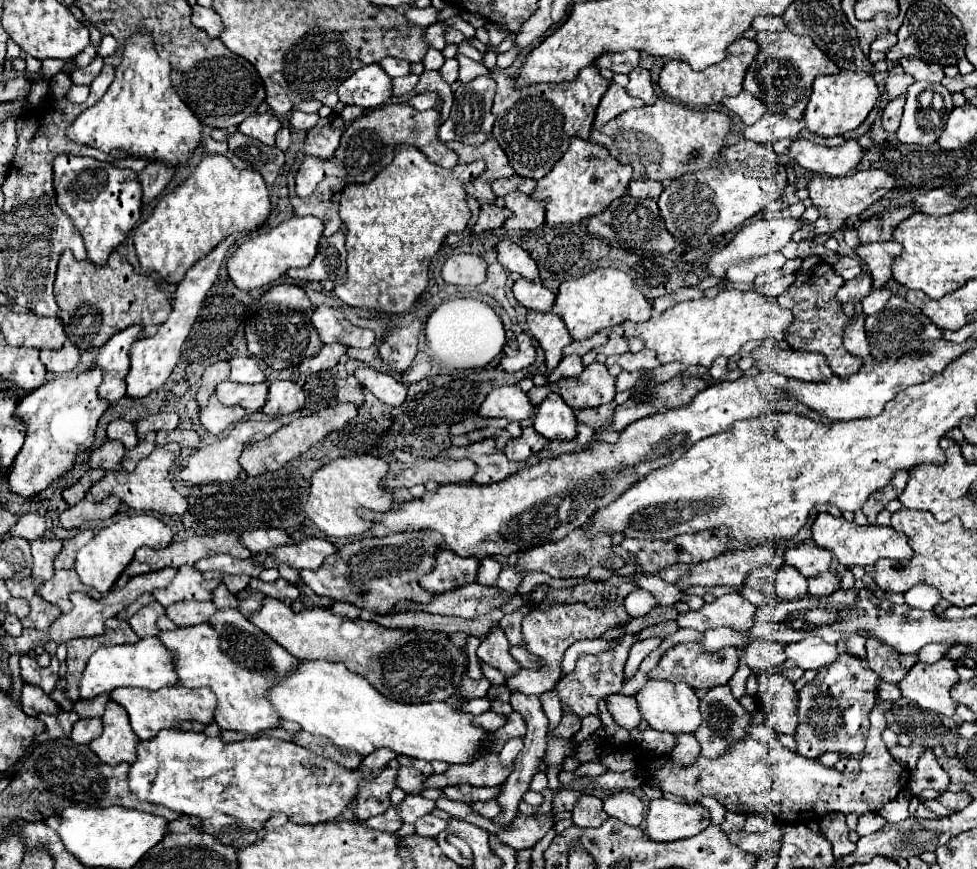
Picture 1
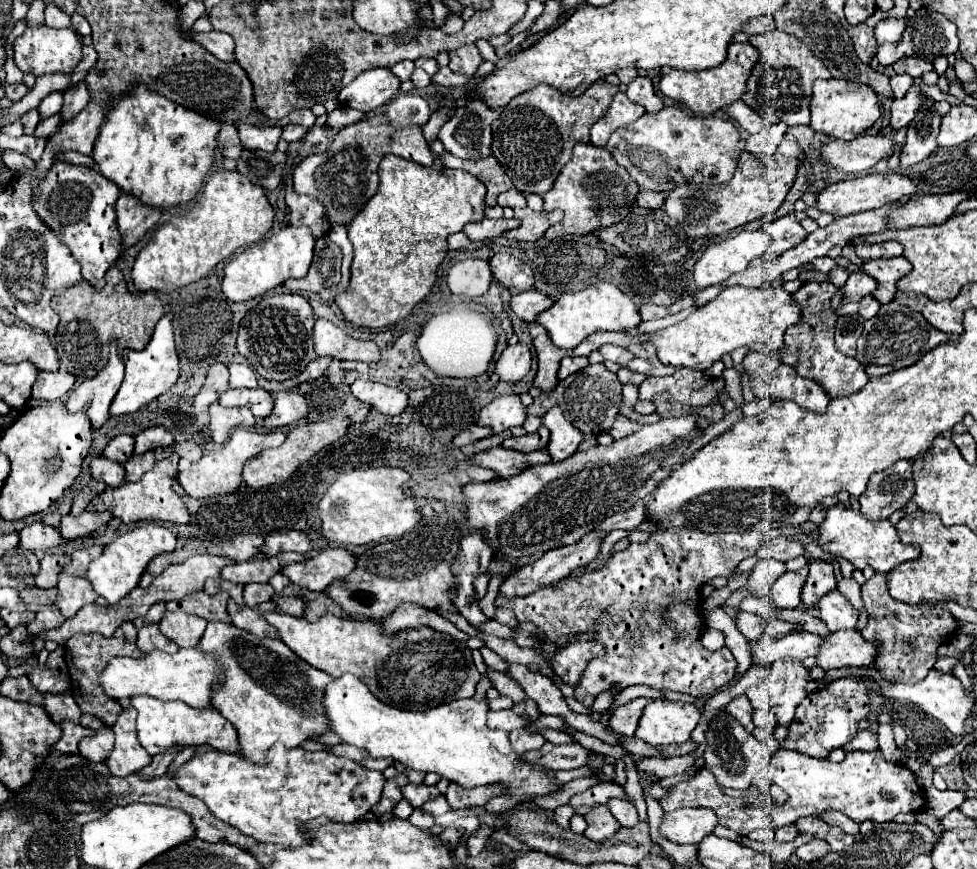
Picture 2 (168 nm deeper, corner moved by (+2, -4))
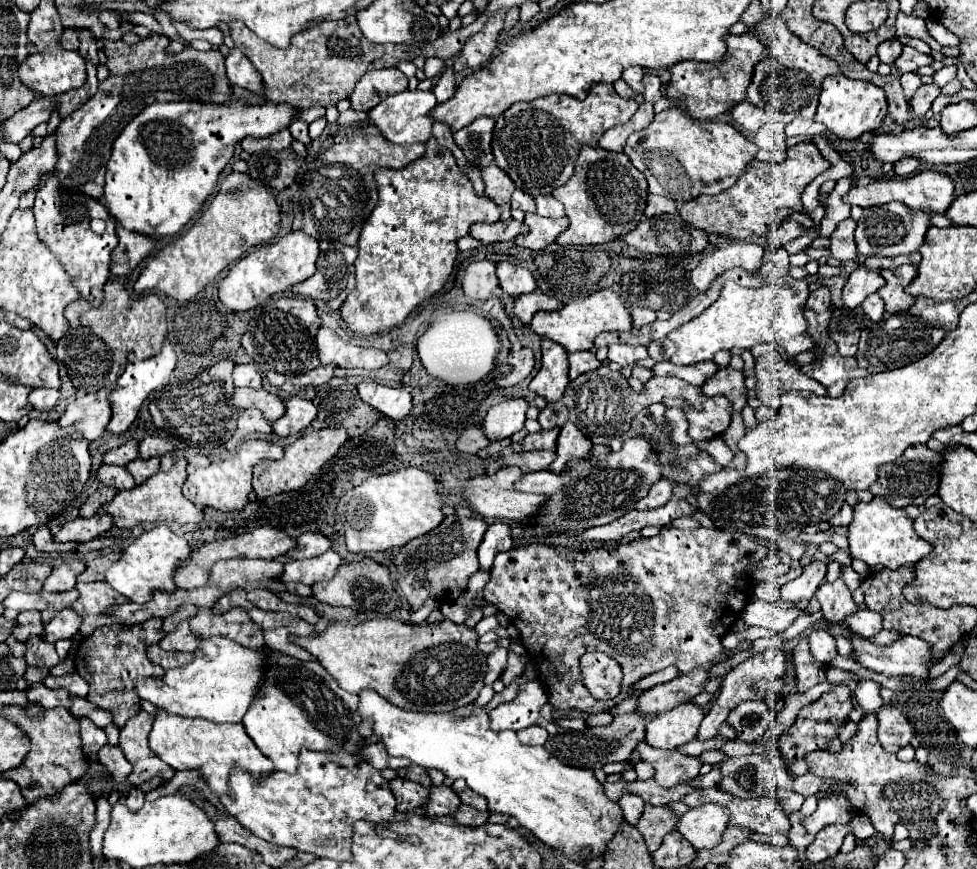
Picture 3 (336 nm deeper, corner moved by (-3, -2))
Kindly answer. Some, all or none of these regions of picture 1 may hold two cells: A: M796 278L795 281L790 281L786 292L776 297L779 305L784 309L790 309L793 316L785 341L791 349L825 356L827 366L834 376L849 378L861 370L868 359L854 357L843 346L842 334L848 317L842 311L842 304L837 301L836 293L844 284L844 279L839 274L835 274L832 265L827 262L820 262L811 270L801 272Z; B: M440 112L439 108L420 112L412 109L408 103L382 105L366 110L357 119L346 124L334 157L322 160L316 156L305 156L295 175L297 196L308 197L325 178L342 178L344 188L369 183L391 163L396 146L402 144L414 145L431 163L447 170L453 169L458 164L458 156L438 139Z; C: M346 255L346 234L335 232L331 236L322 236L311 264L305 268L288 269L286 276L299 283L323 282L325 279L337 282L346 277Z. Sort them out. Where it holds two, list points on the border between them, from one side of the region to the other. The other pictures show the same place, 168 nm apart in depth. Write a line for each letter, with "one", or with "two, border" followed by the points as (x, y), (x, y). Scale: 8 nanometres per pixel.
A: one
B: one
C: one

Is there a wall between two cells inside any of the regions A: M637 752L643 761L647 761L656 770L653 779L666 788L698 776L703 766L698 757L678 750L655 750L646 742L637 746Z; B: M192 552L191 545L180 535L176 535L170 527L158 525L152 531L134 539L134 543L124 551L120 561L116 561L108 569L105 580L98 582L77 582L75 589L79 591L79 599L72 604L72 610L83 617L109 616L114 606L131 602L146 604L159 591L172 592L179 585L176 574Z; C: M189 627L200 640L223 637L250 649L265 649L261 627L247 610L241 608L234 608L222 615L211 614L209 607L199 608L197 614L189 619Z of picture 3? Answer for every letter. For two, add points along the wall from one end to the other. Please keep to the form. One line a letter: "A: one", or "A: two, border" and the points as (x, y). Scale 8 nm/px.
A: one
B: two, border (104, 580), (117, 590), (129, 601)
C: one

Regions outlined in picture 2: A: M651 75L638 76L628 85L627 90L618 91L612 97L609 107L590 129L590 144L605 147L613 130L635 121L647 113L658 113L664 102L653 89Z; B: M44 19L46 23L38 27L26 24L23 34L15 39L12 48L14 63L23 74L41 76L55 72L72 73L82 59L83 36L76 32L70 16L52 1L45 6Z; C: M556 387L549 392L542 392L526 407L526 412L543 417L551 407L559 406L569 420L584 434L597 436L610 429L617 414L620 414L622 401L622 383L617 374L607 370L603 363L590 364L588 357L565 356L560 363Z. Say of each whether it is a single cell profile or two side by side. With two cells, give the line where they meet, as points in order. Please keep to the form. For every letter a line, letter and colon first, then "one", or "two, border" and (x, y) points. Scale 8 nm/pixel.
A: two, border (624, 92), (635, 102), (646, 111)
B: two, border (45, 24), (56, 28), (69, 27), (75, 30)
C: two, border (589, 365), (577, 372), (573, 372), (564, 379), (558, 380)

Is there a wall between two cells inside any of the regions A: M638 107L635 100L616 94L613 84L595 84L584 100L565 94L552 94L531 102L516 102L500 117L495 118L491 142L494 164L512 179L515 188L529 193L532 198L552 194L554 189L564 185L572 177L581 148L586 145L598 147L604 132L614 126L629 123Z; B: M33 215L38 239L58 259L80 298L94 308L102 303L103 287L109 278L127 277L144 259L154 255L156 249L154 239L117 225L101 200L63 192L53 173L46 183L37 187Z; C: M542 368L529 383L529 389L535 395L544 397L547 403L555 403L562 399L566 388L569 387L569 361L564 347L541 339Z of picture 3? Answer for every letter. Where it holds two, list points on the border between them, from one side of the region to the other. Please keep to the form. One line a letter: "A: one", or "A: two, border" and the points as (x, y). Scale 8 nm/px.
A: one
B: two, border (116, 223), (115, 232), (118, 241), (110, 254), (109, 274), (111, 277)
C: one

